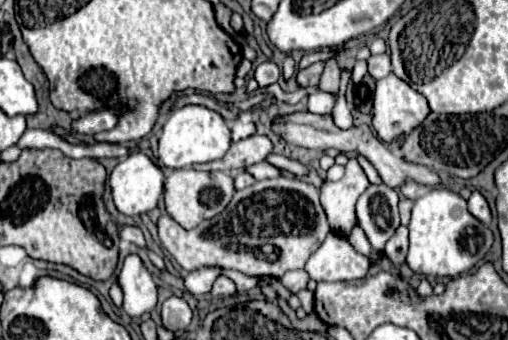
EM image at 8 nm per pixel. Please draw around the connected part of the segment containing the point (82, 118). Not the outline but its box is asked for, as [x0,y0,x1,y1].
[73,110,119,136]

